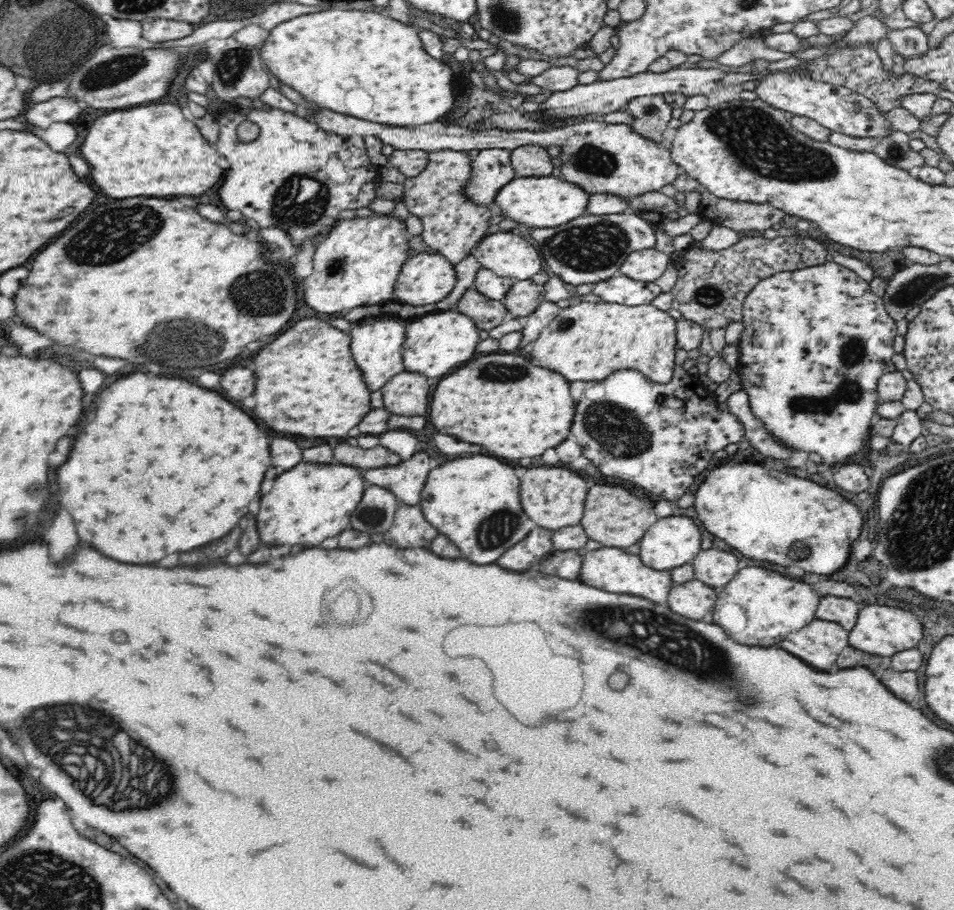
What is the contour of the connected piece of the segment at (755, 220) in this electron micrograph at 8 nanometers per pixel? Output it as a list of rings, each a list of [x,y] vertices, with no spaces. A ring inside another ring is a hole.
[[[708,191],[702,192],[701,212],[705,219],[737,232],[764,231],[779,223],[786,214],[770,204],[752,204],[720,199]]]

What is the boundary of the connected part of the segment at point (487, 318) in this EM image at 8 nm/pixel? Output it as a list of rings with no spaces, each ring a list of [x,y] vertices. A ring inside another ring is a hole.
[[[473,287],[464,292],[455,310],[474,320],[480,330],[492,330],[509,319],[508,309],[502,301],[490,300]]]

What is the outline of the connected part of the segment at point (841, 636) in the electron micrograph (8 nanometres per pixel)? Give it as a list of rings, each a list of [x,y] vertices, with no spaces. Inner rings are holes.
[[[812,620],[806,628],[790,632],[790,636],[778,646],[818,670],[828,670],[836,662],[842,648],[848,646],[848,632],[834,622]]]

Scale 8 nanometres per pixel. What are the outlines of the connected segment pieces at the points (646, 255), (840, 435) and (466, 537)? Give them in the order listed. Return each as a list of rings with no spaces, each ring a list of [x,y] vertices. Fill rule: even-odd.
[[[655,247],[631,252],[620,267],[620,274],[642,282],[660,278],[670,262],[670,256]]]
[[[825,262],[818,266],[801,268],[793,271],[778,272],[777,275],[767,276],[762,279],[752,291],[746,295],[742,304],[742,323],[744,330],[739,339],[739,359],[736,369],[740,376],[742,391],[750,398],[750,407],[754,417],[758,417],[765,425],[767,432],[774,435],[780,443],[802,450],[802,452],[818,452],[822,456],[822,462],[828,466],[834,464],[846,464],[854,454],[860,454],[868,449],[872,416],[877,409],[879,395],[877,392],[878,380],[884,375],[884,368],[892,364],[895,355],[892,344],[897,335],[897,324],[888,314],[883,303],[883,297],[875,295],[870,288],[869,282],[863,280],[856,272],[841,266],[836,262]]]
[[[470,456],[470,458],[446,462],[430,472],[423,490],[418,505],[428,523],[432,524],[440,534],[448,536],[462,550],[462,556],[474,564],[496,562],[499,556],[512,548],[518,540],[522,540],[536,526],[520,506],[520,496],[518,496],[520,478],[516,476],[514,468],[492,456]]]

